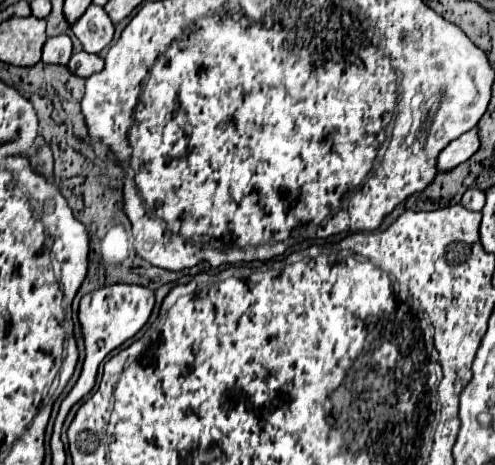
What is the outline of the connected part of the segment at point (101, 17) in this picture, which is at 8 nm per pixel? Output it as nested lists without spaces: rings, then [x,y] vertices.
[[[91,4],[85,14],[73,24],[75,36],[81,40],[85,52],[99,54],[103,48],[107,48],[115,34],[115,24],[107,16],[103,6]]]

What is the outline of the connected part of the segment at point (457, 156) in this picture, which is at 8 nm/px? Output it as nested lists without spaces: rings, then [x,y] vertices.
[[[469,130],[465,134],[461,134],[459,138],[451,140],[443,152],[439,152],[437,156],[437,172],[447,172],[459,164],[463,164],[465,160],[469,160],[479,148],[479,138],[477,138],[477,130]]]

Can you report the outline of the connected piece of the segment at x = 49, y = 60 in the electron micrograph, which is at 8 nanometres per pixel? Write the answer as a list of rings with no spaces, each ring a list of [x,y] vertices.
[[[67,34],[47,38],[43,46],[43,62],[45,64],[67,64],[73,52],[73,42]]]

